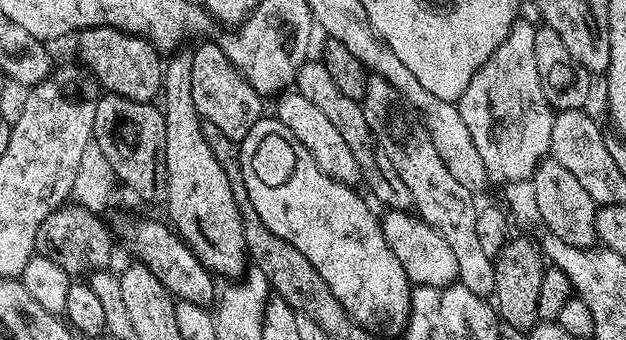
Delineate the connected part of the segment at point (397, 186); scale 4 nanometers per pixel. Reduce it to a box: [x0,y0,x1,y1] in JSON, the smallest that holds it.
[296,61,414,211]

